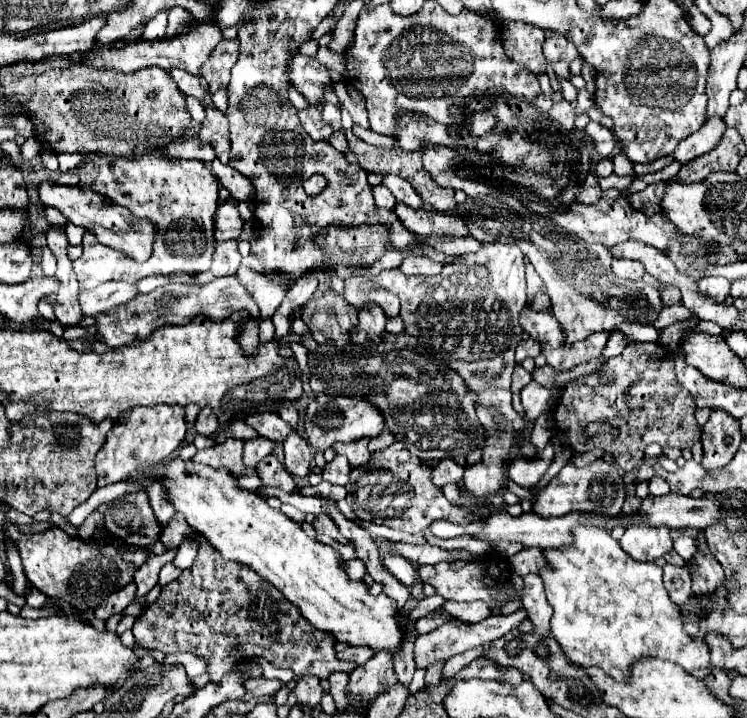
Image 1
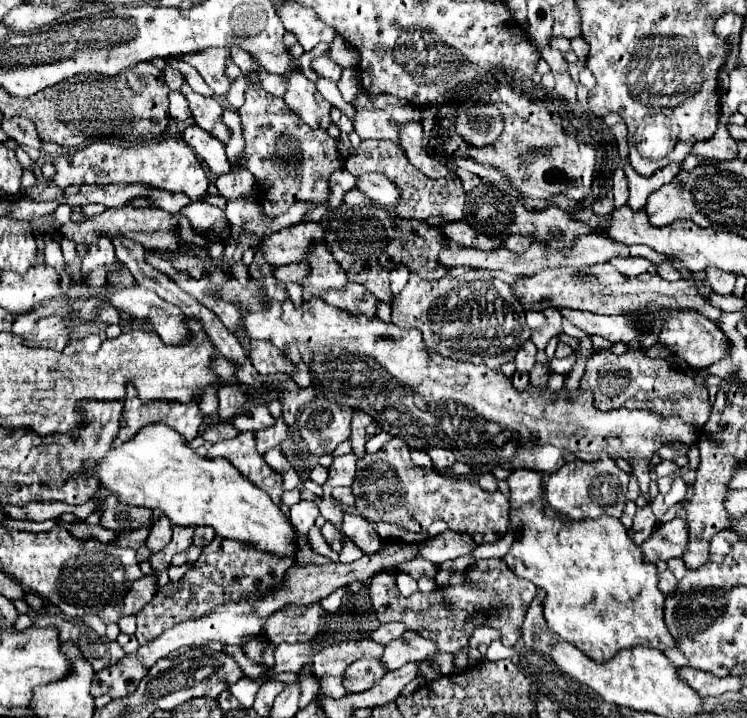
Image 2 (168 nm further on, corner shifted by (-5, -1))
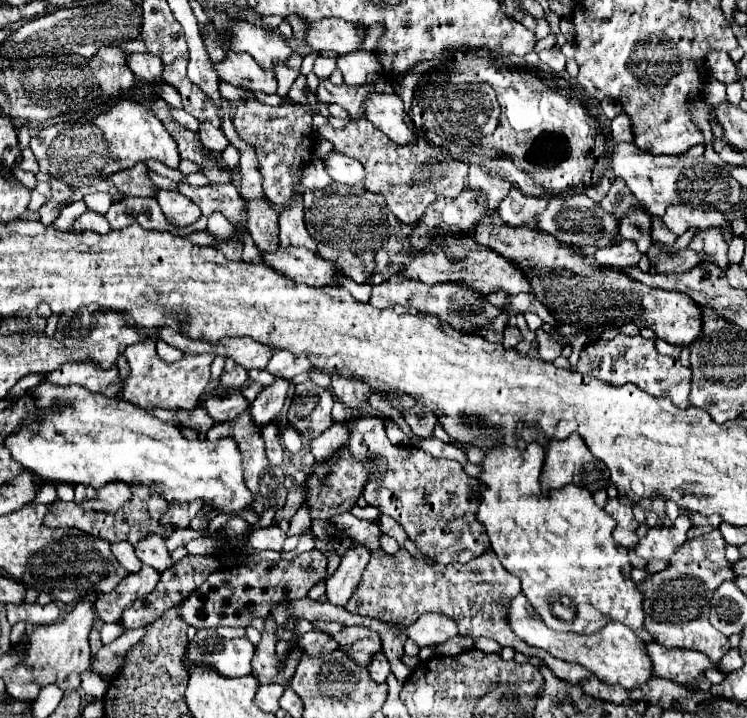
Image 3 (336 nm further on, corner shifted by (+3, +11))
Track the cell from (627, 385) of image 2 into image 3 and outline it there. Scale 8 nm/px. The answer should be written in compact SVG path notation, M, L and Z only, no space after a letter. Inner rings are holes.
M618 334L616 338L604 342L596 340L594 344L584 348L584 354L580 352L580 360L576 366L578 372L594 376L598 380L606 380L608 384L622 386L622 384L636 384L644 392L658 396L658 398L670 398L676 406L688 408L688 394L690 394L690 384L692 384L692 372L690 368L684 368L680 360L668 358L656 352L654 340L642 338L642 336L624 336Z

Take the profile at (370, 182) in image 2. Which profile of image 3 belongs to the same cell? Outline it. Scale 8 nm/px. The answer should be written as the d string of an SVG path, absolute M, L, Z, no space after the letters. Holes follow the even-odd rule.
M332 152L326 160L324 160L324 168L326 172L340 184L348 184L348 186L360 186L364 184L366 176L364 176L364 168L358 160L348 158L340 152Z

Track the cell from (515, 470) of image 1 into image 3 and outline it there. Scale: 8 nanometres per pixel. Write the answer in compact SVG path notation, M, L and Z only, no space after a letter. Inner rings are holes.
M536 442L528 444L526 450L518 450L506 444L486 450L482 474L478 476L478 480L486 484L486 490L480 492L482 504L478 508L478 520L486 526L490 548L500 558L502 566L520 578L522 592L528 596L530 604L548 628L574 634L594 634L608 622L622 622L632 630L644 628L642 592L638 592L630 576L634 566L630 564L628 548L620 546L612 538L616 520L604 508L596 506L592 494L586 488L568 484L550 491L550 496L542 494L540 470L544 464L544 454L544 446Z

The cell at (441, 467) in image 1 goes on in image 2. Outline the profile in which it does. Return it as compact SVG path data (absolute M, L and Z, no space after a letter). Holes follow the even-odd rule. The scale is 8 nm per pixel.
M426 446L426 452L428 452L428 456L432 458L432 462L434 462L434 468L438 468L440 472L446 472L446 470L450 470L452 468L452 464L454 464L454 454L452 454L452 450L448 450L448 448L440 448L440 446Z

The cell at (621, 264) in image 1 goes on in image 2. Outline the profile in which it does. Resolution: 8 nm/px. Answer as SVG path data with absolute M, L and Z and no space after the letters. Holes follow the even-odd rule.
M614 258L614 260L610 260L610 264L620 274L626 274L626 276L638 276L652 266L646 258Z

